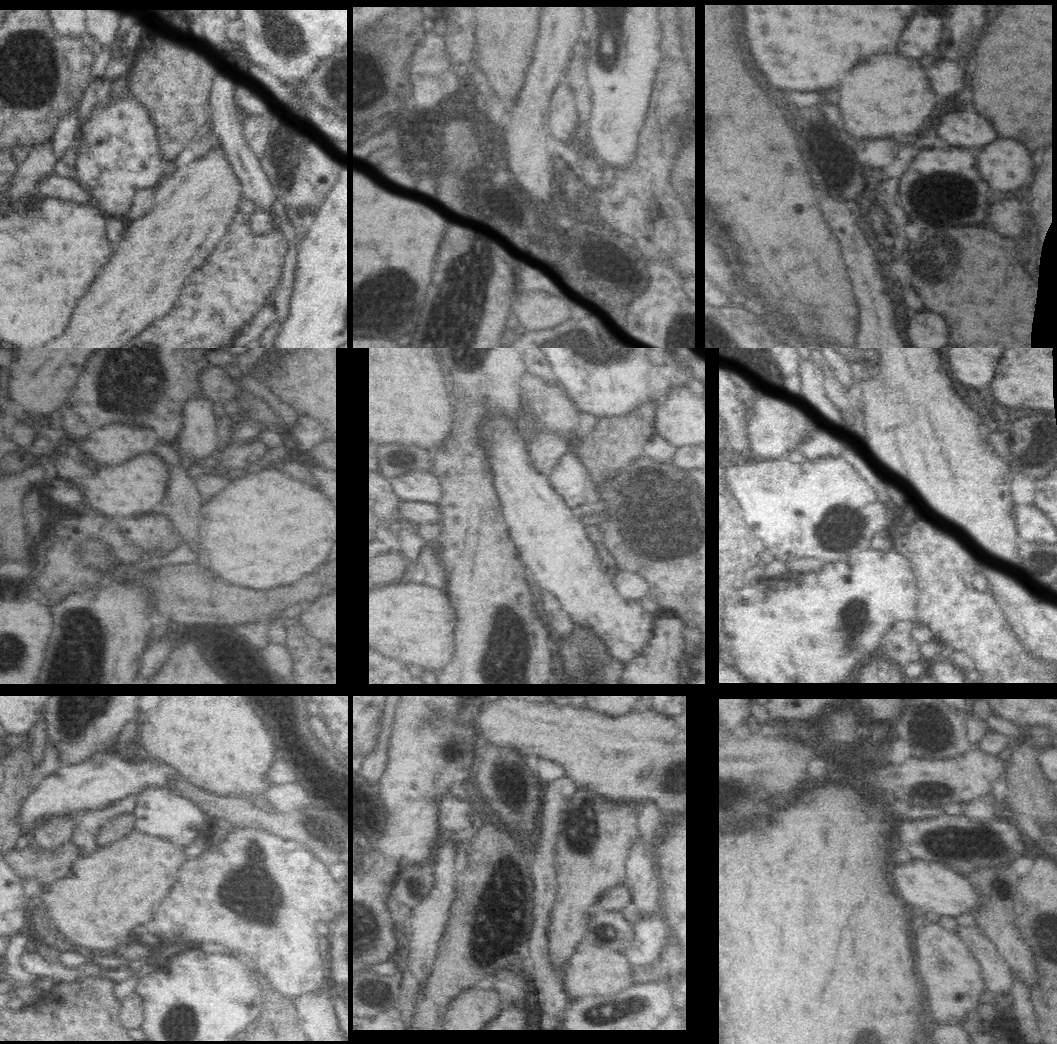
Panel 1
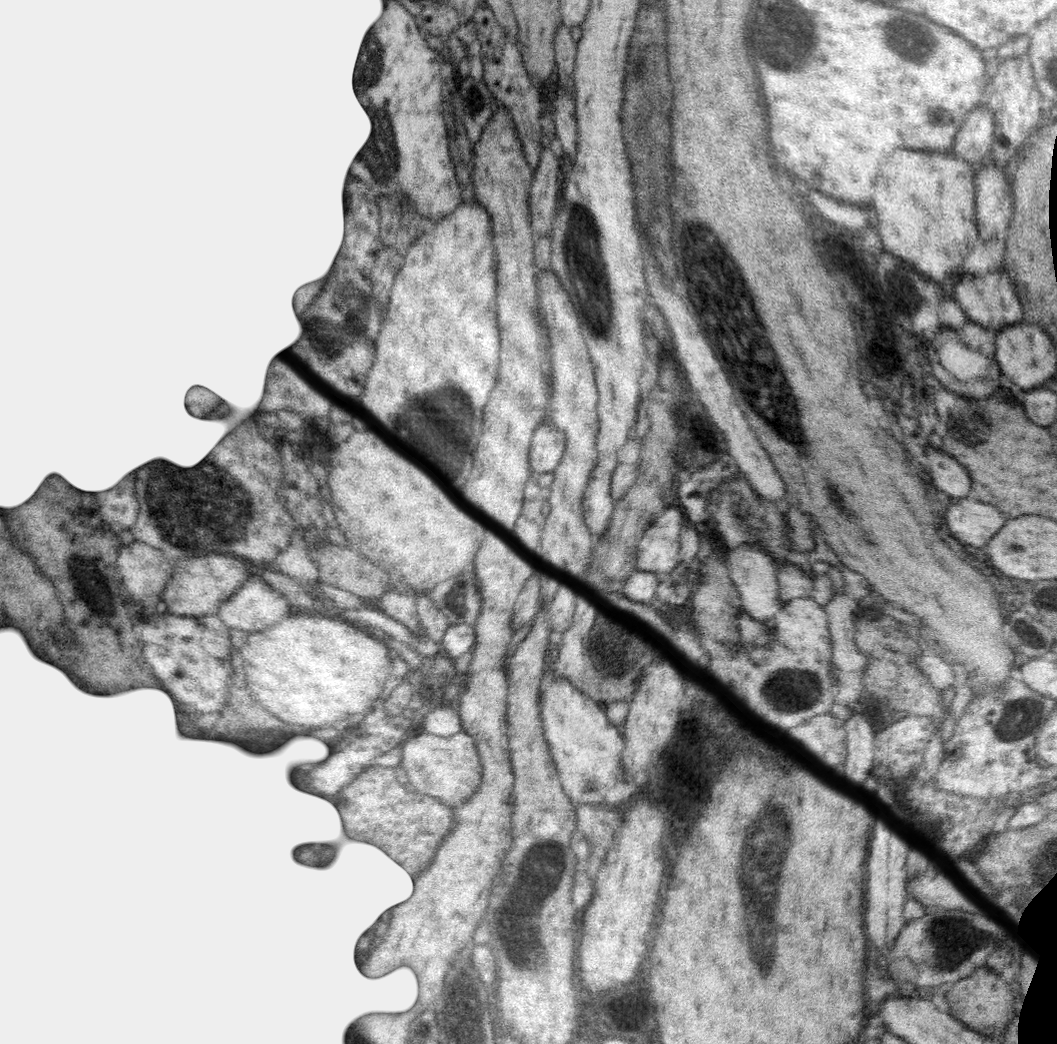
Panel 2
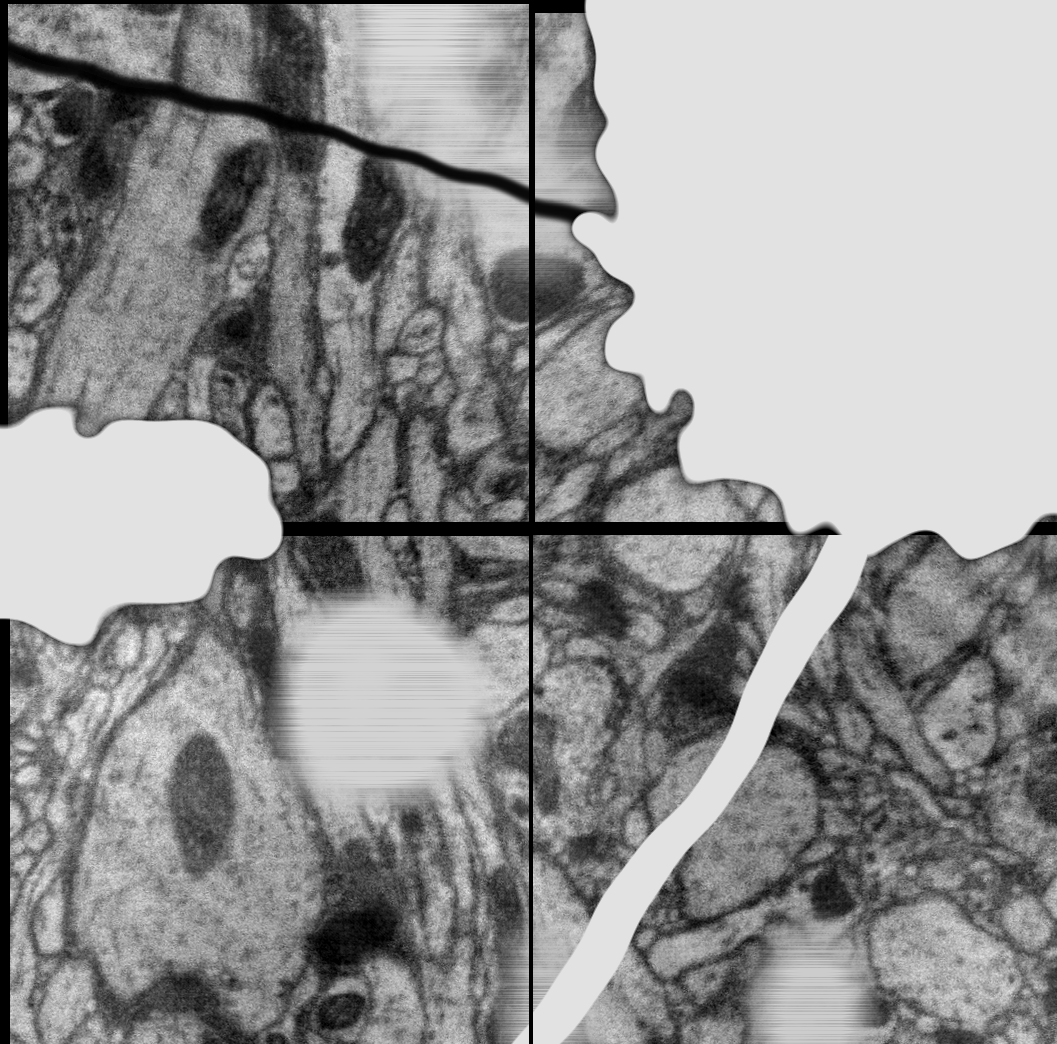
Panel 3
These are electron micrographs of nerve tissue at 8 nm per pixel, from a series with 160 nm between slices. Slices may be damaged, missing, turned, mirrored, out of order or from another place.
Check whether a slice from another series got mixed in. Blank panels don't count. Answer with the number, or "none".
none

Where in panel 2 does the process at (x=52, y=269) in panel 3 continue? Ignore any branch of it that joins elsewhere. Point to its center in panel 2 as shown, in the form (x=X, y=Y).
(x=947, y=477)

